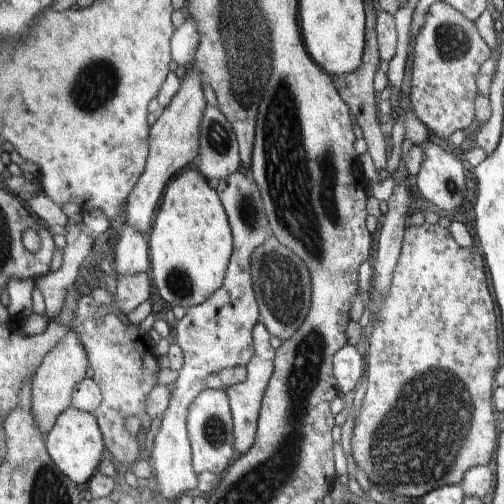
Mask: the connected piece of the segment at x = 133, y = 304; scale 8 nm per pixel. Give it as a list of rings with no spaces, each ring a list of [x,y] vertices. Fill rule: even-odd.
[[[138,272],[138,274],[124,274],[117,279],[116,302],[114,308],[128,315],[134,308],[138,308],[142,302],[146,302],[152,296],[152,284],[150,273]]]

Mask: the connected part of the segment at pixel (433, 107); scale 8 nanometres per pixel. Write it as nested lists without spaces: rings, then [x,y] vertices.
[[[444,1],[430,5],[428,12],[426,12],[426,18],[424,18],[424,24],[416,33],[411,70],[410,104],[412,104],[416,118],[424,123],[432,135],[448,139],[456,130],[464,130],[474,122],[477,97],[476,76],[482,64],[491,56],[495,56],[495,53],[478,34],[474,22],[464,18],[460,12]]]

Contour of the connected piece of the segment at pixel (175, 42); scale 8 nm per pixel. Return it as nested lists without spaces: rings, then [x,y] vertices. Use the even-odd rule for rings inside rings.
[[[188,16],[186,22],[175,29],[170,40],[171,59],[176,62],[180,73],[191,66],[199,42],[200,34],[196,28],[196,22]]]

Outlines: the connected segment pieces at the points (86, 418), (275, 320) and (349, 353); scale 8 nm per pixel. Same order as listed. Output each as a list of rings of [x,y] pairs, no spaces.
[[[66,408],[58,418],[52,430],[44,437],[45,448],[54,464],[72,481],[78,484],[88,482],[96,472],[104,452],[103,434],[96,417],[92,413]]]
[[[274,235],[254,250],[250,264],[260,322],[272,336],[286,342],[304,324],[310,310],[312,296],[310,272],[306,264],[290,248],[278,242]]]
[[[346,345],[334,355],[333,373],[340,391],[346,393],[356,388],[364,374],[366,359],[354,346]]]

